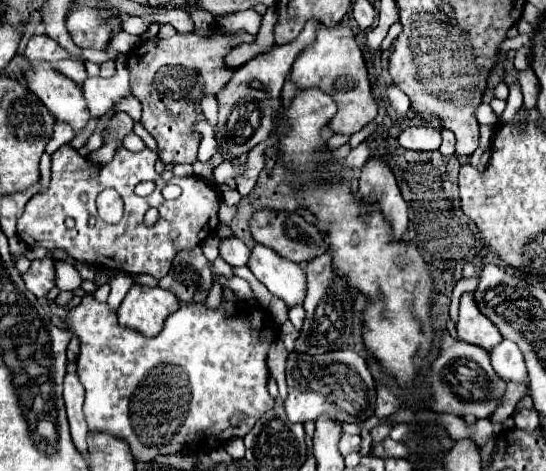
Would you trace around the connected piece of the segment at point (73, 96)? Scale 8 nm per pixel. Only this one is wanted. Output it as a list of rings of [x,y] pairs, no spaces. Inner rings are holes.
[[[37,63],[25,71],[27,89],[31,89],[57,121],[67,121],[79,133],[87,121],[89,111],[83,93],[75,81],[61,75],[51,63]]]

